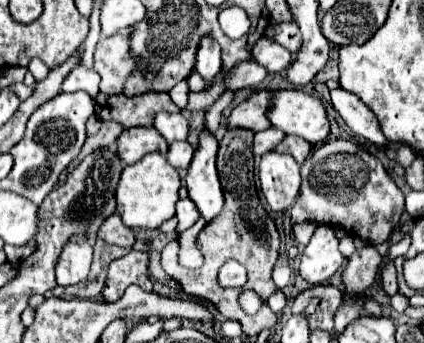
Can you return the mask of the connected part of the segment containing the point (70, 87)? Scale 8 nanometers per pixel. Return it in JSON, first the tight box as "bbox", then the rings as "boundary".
{"bbox":[63,66,99,98],"boundary":[[[77,66],[63,82],[63,92],[75,92],[75,90],[85,90],[95,98],[99,94],[99,74],[95,70],[85,70]]]}

